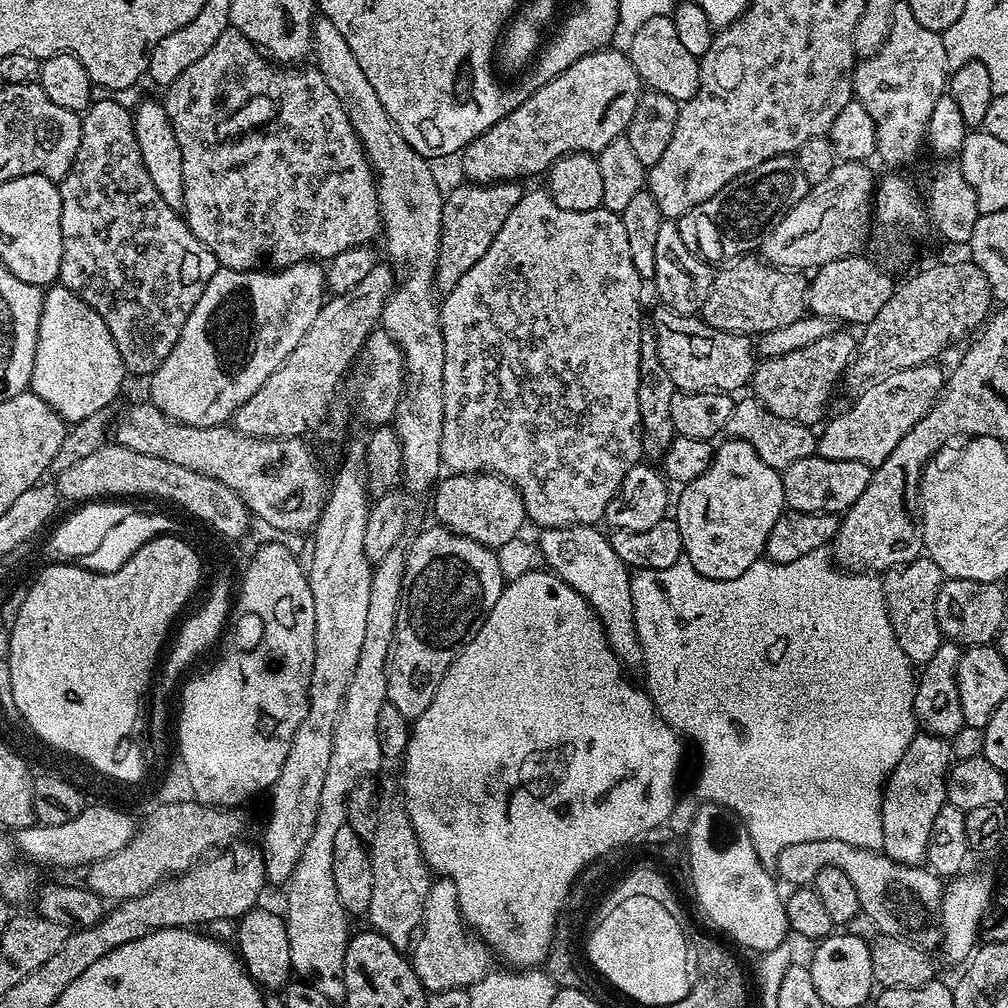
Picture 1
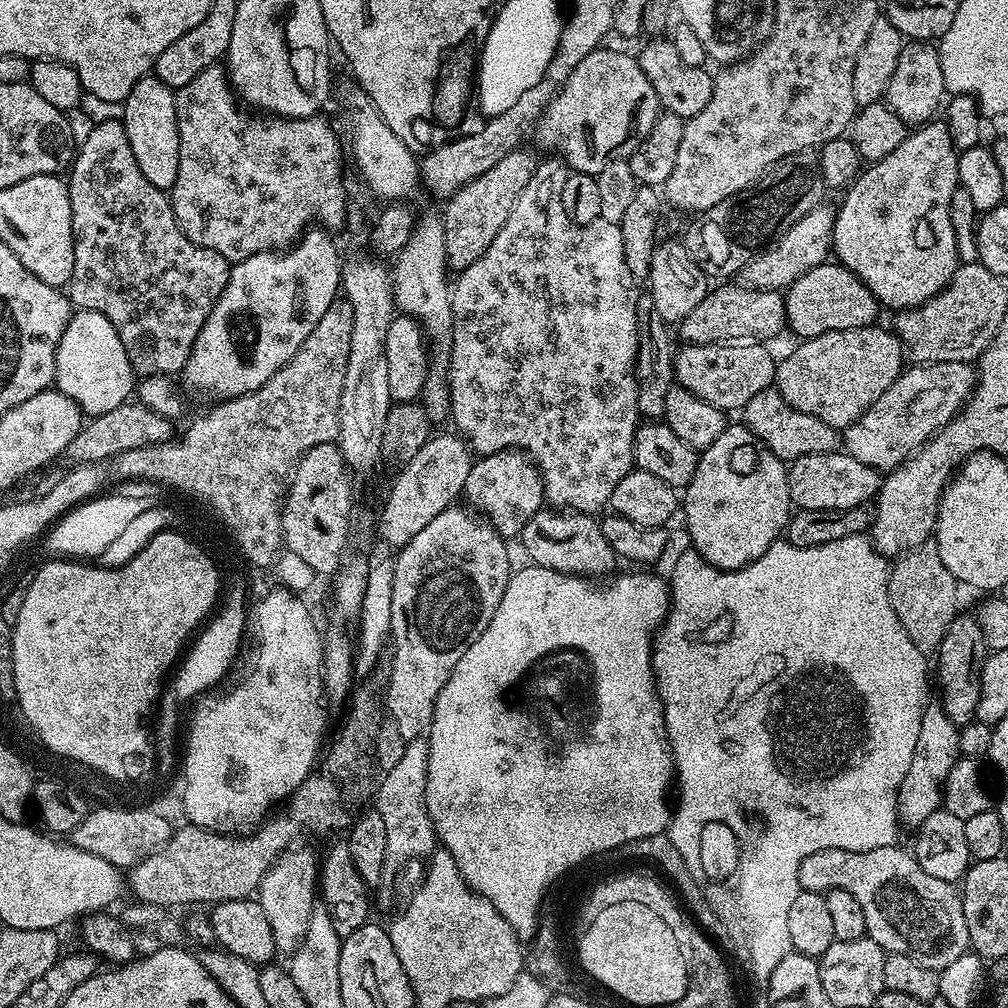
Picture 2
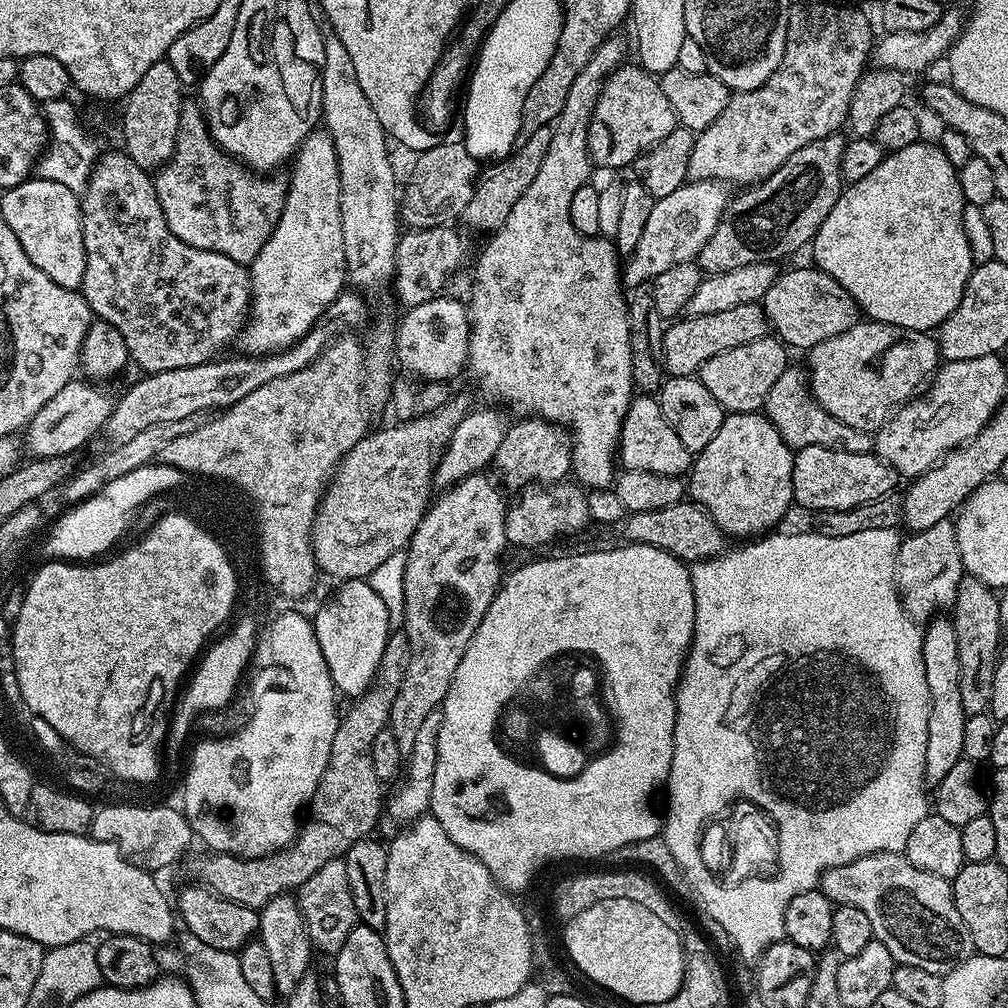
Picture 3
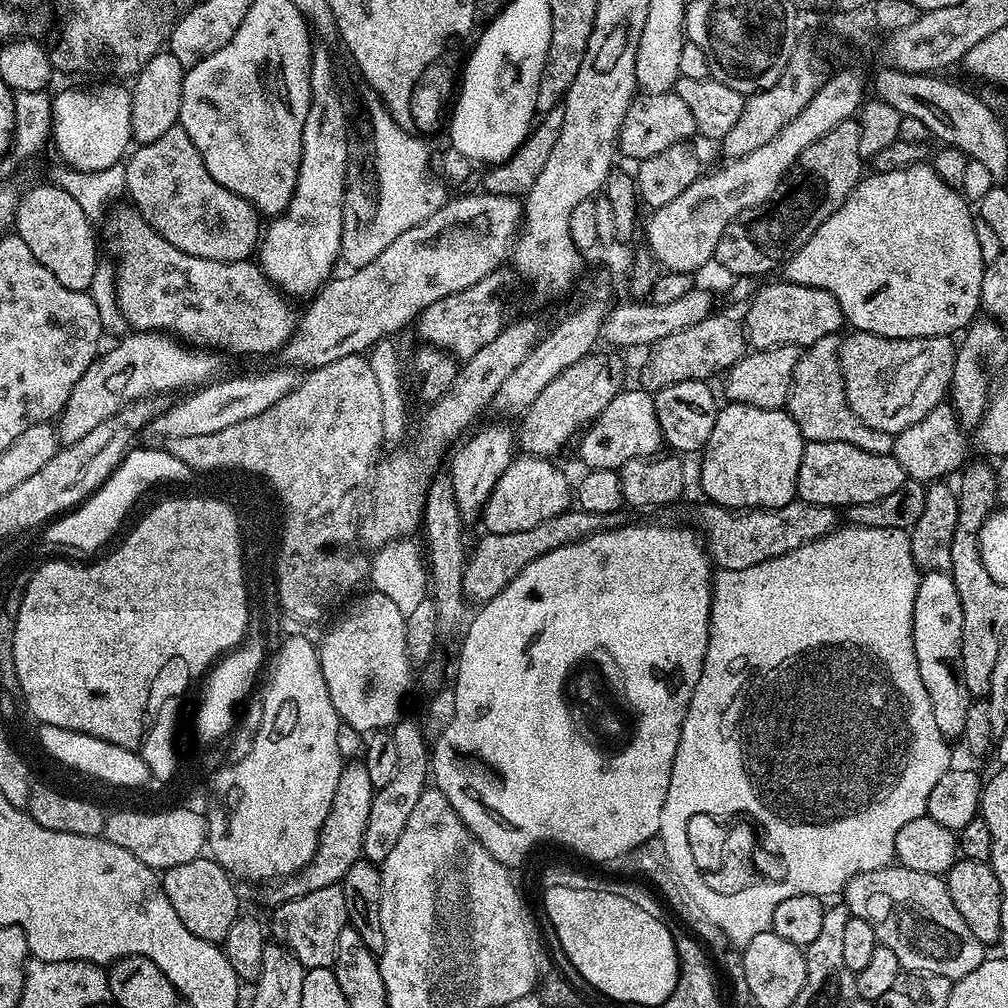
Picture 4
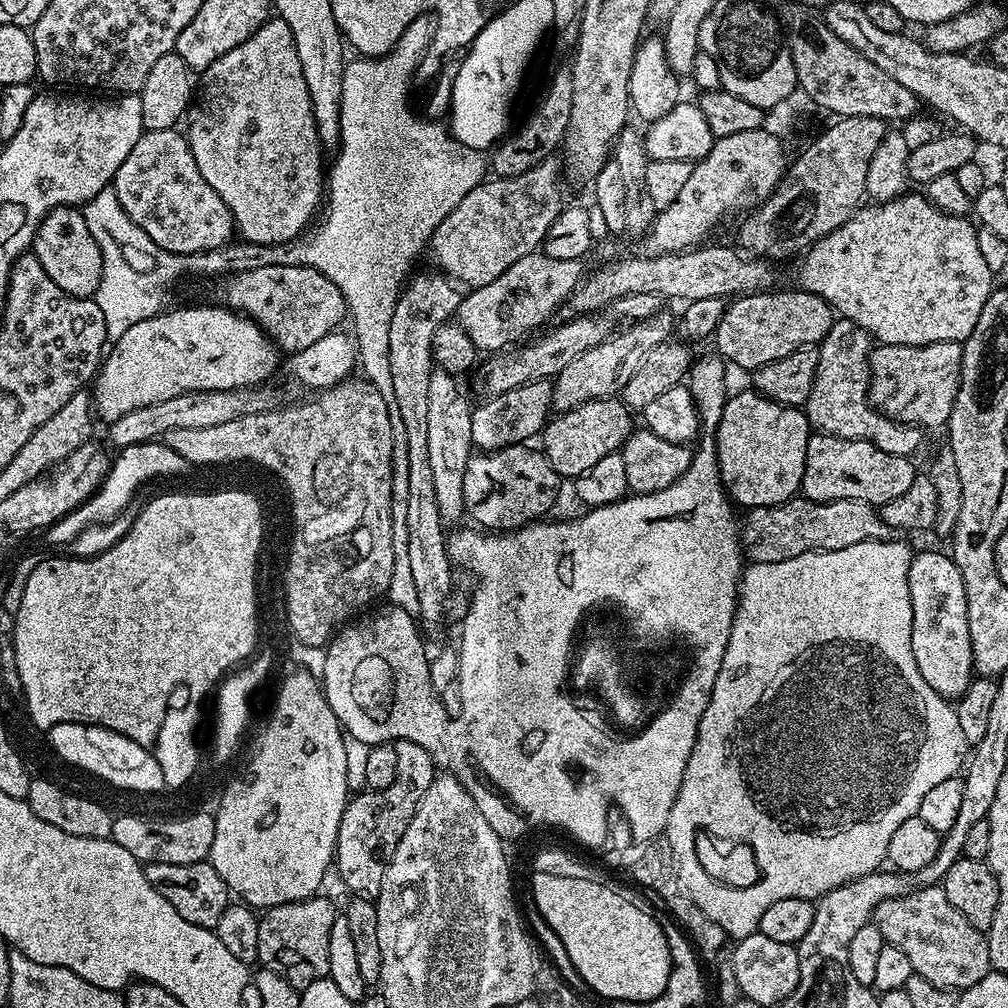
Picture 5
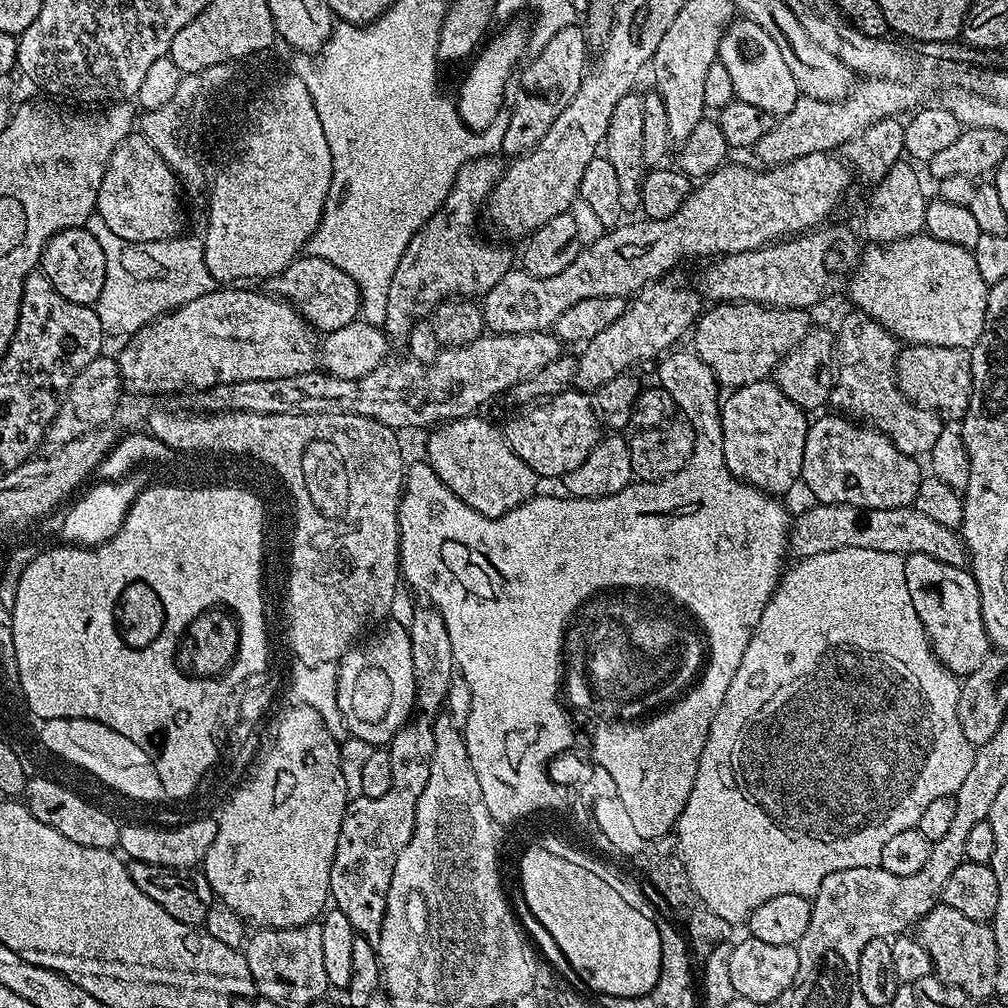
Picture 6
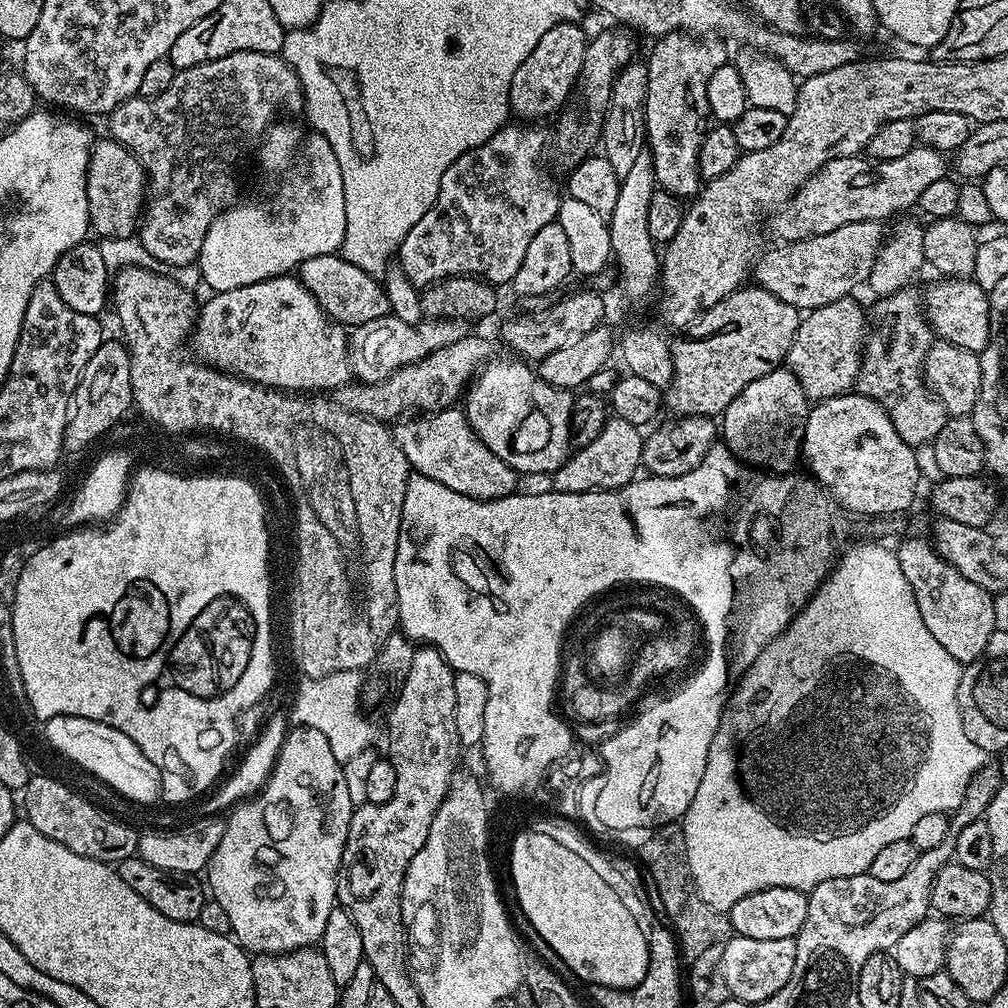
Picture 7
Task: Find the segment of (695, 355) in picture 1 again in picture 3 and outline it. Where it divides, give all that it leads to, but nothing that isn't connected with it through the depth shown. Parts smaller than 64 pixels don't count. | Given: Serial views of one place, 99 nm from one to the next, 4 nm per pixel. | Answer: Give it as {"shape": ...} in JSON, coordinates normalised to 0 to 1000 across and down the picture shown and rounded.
{"shape":[[[759,331],[740,343],[728,343],[695,363],[692,375],[708,395],[718,404],[719,410],[754,409],[758,396],[764,391],[768,379],[772,379],[779,365],[783,364],[783,346],[769,332]]]}

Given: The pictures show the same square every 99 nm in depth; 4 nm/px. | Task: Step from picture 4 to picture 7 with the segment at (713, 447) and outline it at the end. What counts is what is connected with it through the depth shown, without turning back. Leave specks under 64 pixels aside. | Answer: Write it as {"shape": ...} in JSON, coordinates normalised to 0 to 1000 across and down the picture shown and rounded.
{"shape":[[[781,363],[768,366],[756,375],[748,375],[716,411],[716,439],[727,452],[760,468],[782,470],[796,452],[798,428],[804,398],[792,375]]]}

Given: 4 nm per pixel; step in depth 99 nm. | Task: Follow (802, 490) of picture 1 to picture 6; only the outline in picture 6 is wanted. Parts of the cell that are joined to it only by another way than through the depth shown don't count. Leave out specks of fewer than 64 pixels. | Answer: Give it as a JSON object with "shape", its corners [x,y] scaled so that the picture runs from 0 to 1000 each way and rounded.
{"shape":[[[836,411],[811,412],[802,422],[800,446],[796,446],[794,476],[810,491],[815,500],[842,500],[852,504],[899,504],[909,499],[911,482],[915,475],[914,457],[907,452],[895,450],[883,435],[868,425],[858,423]]]}

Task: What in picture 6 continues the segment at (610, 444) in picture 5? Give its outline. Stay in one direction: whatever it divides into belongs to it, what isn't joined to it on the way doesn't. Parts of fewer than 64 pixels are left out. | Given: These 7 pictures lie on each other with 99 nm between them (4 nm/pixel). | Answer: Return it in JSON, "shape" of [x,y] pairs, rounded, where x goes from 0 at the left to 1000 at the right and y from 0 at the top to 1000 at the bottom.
{"shape":[[[579,387],[555,389],[539,399],[529,400],[516,410],[502,424],[504,440],[532,468],[533,473],[552,472],[559,474],[565,466],[573,466],[581,458],[581,450],[597,436],[597,418],[588,402],[586,392]]]}

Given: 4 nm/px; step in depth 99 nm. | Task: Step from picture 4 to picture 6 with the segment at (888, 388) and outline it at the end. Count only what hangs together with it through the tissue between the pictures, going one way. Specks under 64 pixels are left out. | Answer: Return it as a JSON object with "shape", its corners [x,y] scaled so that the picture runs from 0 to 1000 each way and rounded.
{"shape":[[[907,341],[897,343],[889,354],[889,382],[903,399],[932,411],[938,419],[955,417],[964,390],[964,358],[961,346]]]}

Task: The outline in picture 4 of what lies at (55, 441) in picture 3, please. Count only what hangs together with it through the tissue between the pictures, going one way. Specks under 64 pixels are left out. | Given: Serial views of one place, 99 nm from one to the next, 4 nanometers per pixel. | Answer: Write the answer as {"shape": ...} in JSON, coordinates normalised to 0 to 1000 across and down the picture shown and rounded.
{"shape":[[[132,328],[112,341],[115,342],[104,353],[103,350],[96,352],[85,371],[77,375],[77,383],[73,383],[58,414],[61,441],[77,438],[77,435],[89,431],[89,427],[117,411],[117,407],[129,399],[146,393],[169,391],[177,385],[185,387],[201,383],[219,372],[217,352],[180,341],[166,330]]]}

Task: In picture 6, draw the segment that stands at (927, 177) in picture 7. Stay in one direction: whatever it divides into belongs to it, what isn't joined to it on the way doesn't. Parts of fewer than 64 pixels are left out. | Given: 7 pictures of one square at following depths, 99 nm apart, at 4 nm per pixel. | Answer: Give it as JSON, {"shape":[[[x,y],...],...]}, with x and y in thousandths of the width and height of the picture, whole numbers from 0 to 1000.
{"shape":[[[805,151],[782,163],[771,163],[761,169],[754,169],[758,171],[749,171],[738,163],[726,162],[719,162],[693,180],[692,185],[688,186],[686,192],[677,200],[675,207],[665,216],[631,216],[635,218],[628,222],[616,221],[600,229],[588,242],[578,243],[573,256],[569,256],[569,260],[565,260],[562,268],[549,272],[546,276],[534,276],[519,268],[504,270],[498,280],[494,280],[494,284],[490,284],[490,288],[486,288],[478,296],[481,326],[488,331],[539,329],[551,323],[560,309],[565,308],[565,304],[570,304],[572,300],[577,300],[577,296],[626,295],[647,279],[662,275],[666,271],[663,269],[677,258],[688,254],[713,256],[723,250],[748,248],[797,232],[820,219],[817,217],[832,204],[841,182],[847,179],[842,164],[825,151]]]}

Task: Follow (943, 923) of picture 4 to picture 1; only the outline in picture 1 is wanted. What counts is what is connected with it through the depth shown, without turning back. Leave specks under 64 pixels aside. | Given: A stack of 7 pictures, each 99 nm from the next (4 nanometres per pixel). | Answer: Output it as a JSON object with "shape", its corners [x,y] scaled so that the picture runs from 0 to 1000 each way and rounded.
{"shape":[[[802,834],[776,843],[768,857],[768,865],[779,878],[802,879],[816,861],[830,861],[843,871],[851,883],[853,904],[870,926],[878,929],[904,930],[932,906],[938,878],[934,870],[917,859],[899,859],[887,855],[876,844],[865,844],[835,834]]]}

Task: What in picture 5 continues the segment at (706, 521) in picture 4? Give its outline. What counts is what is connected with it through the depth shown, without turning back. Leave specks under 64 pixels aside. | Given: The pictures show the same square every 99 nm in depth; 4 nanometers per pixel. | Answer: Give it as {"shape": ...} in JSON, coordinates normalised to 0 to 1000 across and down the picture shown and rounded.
{"shape":[[[787,494],[778,500],[763,504],[741,505],[736,516],[736,548],[745,559],[759,560],[760,558],[780,558],[780,554],[792,554],[792,550],[801,548],[826,548],[839,546],[839,542],[847,542],[850,538],[860,536],[884,537],[887,525],[875,518],[872,507],[866,501],[855,498],[851,494],[835,494],[823,498]]]}

